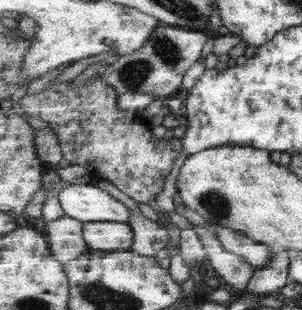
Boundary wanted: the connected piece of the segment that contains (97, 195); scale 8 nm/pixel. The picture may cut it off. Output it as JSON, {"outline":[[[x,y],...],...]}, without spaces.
{"outline":[[[95,182],[66,185],[58,197],[66,215],[84,223],[94,221],[128,223],[132,219],[130,207],[112,197],[108,191],[97,187]]]}

